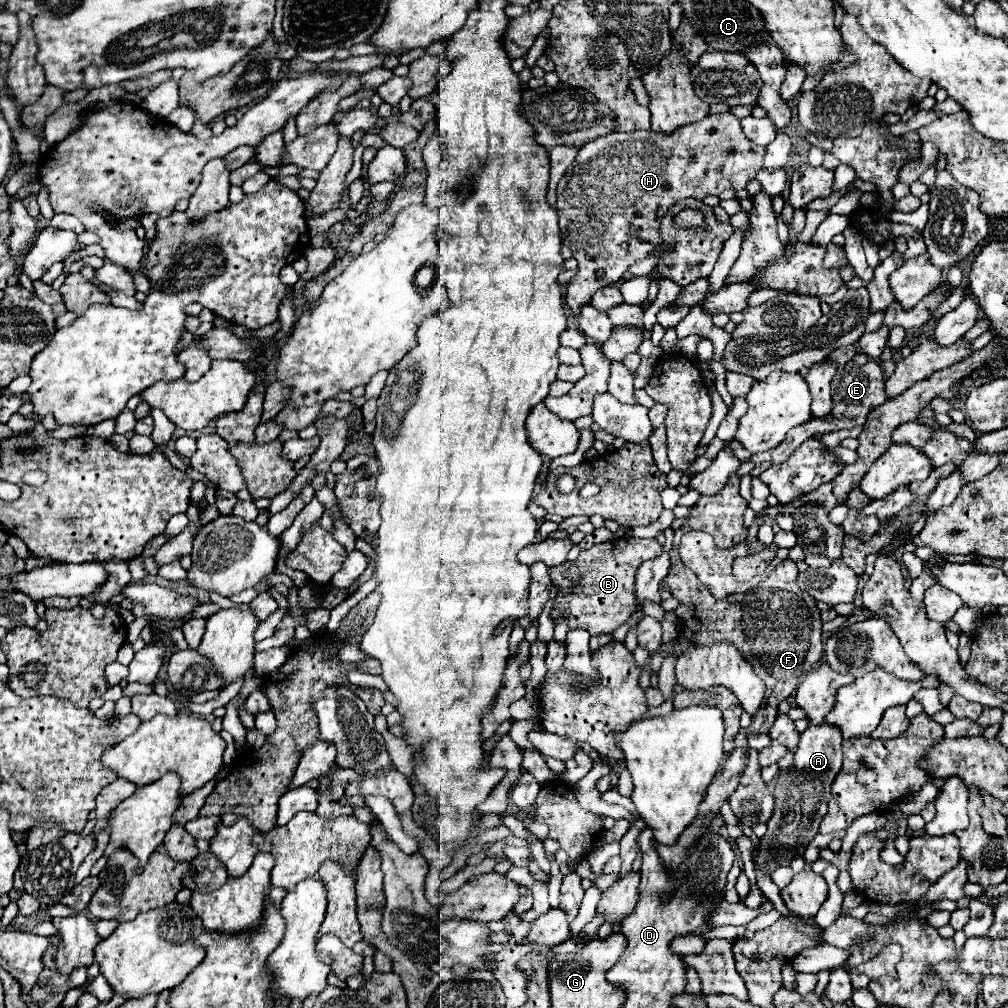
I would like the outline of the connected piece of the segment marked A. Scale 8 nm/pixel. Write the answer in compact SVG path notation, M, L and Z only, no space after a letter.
M809 720L809 728L801 734L799 746L795 750L795 762L789 782L789 768L781 770L775 782L775 812L767 822L767 834L761 838L763 852L779 850L779 848L805 848L827 812L827 800L831 794L831 784L837 778L843 766L843 752L841 752L841 730L833 728L833 724L813 724Z

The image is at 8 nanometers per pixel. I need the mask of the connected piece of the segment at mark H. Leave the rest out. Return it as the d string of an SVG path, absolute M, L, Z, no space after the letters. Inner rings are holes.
M729 112L709 114L699 122L673 130L671 134L655 130L639 130L629 134L617 132L587 142L557 186L557 216L561 238L563 244L571 248L573 258L579 262L575 276L567 284L565 296L575 316L581 304L591 300L593 292L597 292L601 286L621 280L633 262L643 260L649 252L655 250L655 246L659 244L661 218L671 204L675 204L683 196L705 198L709 194L721 194L727 188L745 188L747 182L755 178L757 170L763 166L763 154L765 148L753 144L741 132L739 118Z

